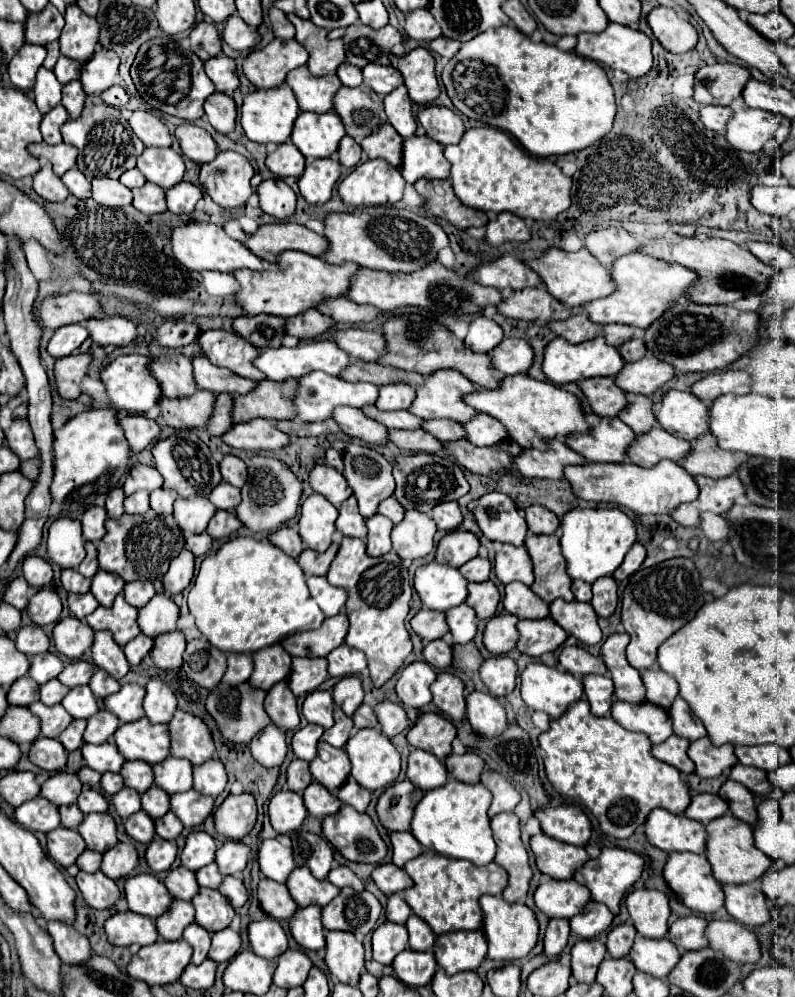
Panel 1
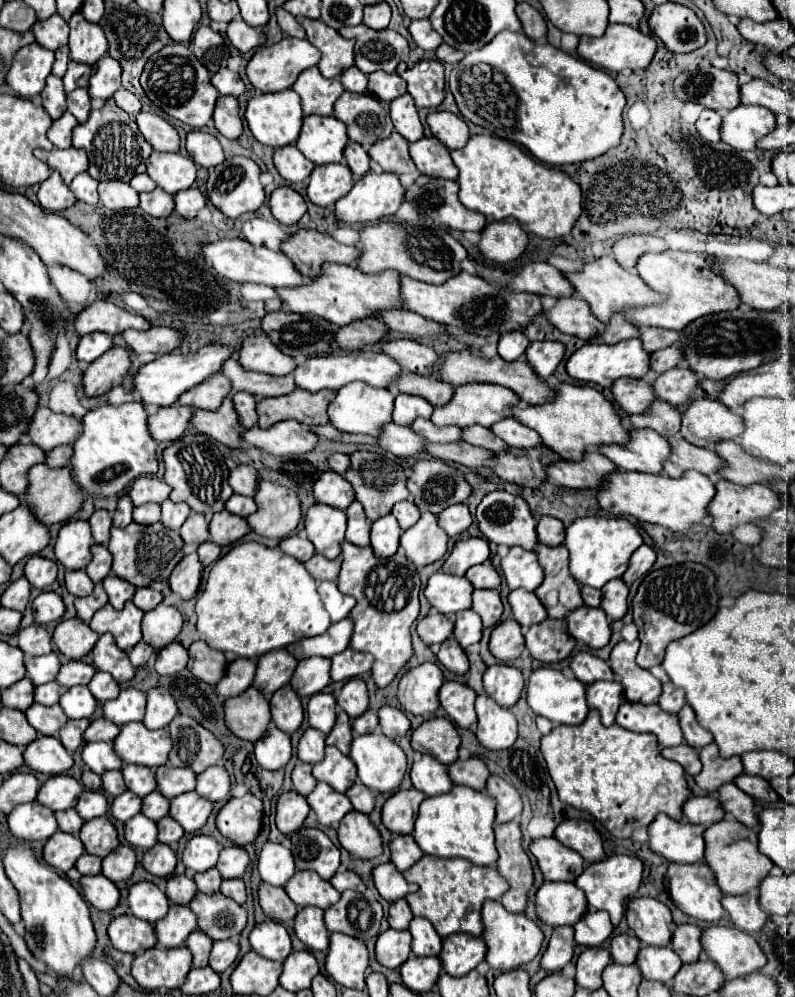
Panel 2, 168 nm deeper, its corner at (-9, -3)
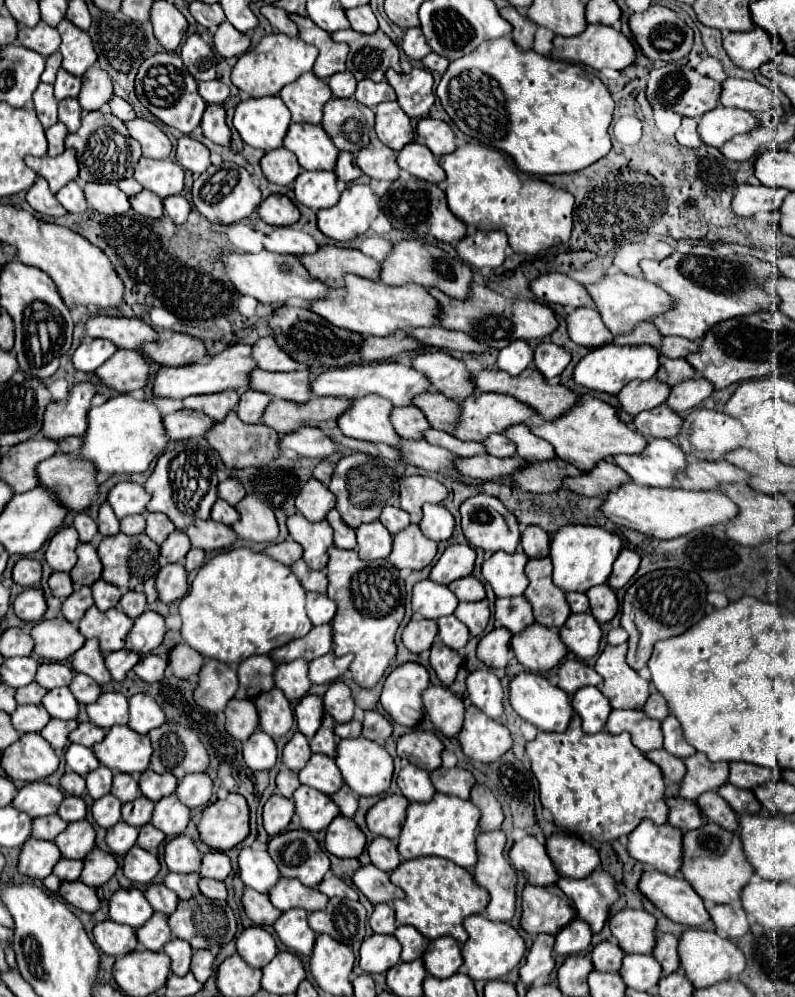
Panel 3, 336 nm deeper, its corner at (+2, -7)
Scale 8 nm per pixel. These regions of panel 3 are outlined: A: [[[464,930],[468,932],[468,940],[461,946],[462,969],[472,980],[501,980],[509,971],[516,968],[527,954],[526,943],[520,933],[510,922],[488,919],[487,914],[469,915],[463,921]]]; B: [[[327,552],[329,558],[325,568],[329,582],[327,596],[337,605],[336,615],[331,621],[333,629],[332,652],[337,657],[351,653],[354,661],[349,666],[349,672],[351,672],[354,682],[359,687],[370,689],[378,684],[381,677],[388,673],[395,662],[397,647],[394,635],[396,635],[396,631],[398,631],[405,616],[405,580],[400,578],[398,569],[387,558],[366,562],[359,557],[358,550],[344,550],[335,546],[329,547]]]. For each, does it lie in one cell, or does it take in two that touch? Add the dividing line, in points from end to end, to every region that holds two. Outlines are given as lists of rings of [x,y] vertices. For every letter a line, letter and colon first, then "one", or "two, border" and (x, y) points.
A: one
B: one

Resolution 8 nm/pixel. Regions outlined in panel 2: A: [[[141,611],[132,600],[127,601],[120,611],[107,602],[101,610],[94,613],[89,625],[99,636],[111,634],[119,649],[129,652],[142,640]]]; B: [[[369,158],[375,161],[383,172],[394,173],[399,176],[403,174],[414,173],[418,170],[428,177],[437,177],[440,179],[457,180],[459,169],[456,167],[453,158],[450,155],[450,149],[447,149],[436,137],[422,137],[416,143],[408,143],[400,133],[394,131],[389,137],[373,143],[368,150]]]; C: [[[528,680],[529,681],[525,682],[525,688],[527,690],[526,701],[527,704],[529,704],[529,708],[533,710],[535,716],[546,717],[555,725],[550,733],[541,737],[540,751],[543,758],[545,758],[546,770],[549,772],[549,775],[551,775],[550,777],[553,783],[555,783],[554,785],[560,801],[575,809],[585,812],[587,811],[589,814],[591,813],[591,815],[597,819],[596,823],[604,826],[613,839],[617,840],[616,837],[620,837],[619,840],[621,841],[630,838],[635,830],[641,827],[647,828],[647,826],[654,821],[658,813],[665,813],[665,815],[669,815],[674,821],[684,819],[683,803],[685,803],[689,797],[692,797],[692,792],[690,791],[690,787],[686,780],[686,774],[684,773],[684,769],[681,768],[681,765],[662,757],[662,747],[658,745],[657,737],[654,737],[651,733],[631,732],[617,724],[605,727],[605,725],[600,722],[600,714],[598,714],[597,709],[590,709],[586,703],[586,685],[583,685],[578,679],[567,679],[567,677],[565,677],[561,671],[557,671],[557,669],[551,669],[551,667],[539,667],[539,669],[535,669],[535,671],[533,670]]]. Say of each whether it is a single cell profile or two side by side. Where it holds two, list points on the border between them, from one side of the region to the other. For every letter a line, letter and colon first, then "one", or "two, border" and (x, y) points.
A: one
B: two, border (410, 144), (407, 147), (408, 155), (416, 169)
C: two, border (590, 709), (586, 717), (579, 724), (557, 723), (555, 725)

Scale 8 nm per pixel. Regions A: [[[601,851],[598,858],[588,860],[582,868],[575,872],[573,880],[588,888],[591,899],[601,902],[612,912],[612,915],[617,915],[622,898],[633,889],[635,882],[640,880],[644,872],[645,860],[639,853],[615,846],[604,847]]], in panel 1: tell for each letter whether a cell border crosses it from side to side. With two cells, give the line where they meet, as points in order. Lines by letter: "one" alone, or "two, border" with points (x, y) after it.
A: one

